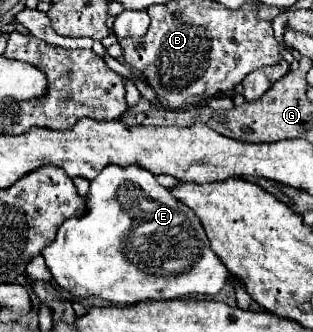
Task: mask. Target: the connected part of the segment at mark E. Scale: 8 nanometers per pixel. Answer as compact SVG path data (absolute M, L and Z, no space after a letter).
M108 165L108 169L102 169L102 173L90 181L90 193L86 197L86 211L82 217L70 217L64 221L64 225L60 225L56 239L52 241L52 245L42 249L42 257L46 261L46 267L52 275L52 279L66 289L68 293L72 293L78 299L84 297L100 297L102 301L106 301L108 305L136 305L140 301L158 301L158 299L190 299L196 295L216 295L222 287L224 281L228 279L228 269L224 267L224 263L220 261L220 257L210 249L210 241L200 225L200 219L196 217L196 213L192 209L188 209L184 203L180 203L170 189L162 187L156 177L152 173L148 173L146 169L138 167L138 165L128 165L128 167L118 167L118 165Z

